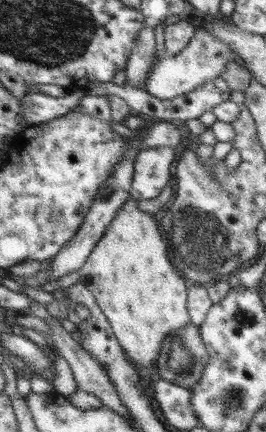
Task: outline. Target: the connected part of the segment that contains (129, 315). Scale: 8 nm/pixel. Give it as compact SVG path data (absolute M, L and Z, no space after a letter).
M128 197L118 208L77 274L78 282L95 298L126 358L150 368L162 339L189 324L190 317L185 305L187 282L166 257L156 217L140 211L136 203Z

